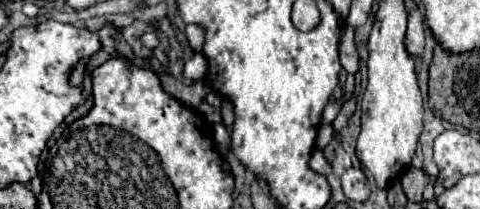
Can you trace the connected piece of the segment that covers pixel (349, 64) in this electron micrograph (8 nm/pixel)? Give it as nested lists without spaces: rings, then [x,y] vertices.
[[[344,25],[342,35],[340,35],[340,63],[352,75],[356,75],[360,69],[360,65],[358,65],[360,57],[358,57],[356,43],[354,43],[354,27],[350,27],[350,25]]]

